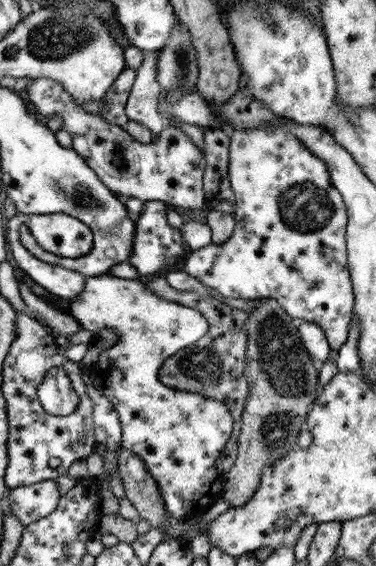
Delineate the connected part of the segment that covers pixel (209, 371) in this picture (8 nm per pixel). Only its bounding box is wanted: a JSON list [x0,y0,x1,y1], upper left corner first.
[144,276,249,475]

